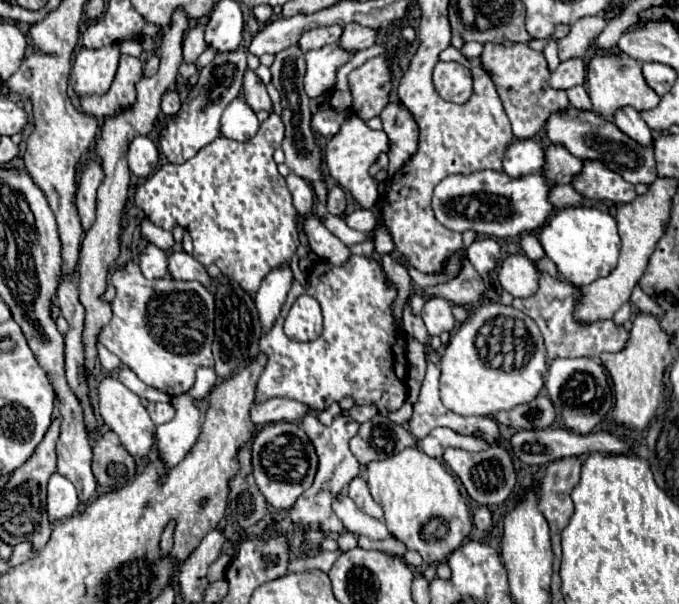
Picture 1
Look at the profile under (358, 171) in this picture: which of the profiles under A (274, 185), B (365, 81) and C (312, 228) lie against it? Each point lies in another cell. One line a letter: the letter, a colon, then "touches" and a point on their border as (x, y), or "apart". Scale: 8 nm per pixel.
A: apart
B: touches (359, 116)
C: apart

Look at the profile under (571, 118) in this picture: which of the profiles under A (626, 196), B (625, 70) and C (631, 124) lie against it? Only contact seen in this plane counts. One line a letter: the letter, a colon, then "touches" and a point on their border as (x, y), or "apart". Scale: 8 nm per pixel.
A: touches (611, 170)
B: touches (601, 115)
C: touches (629, 136)

